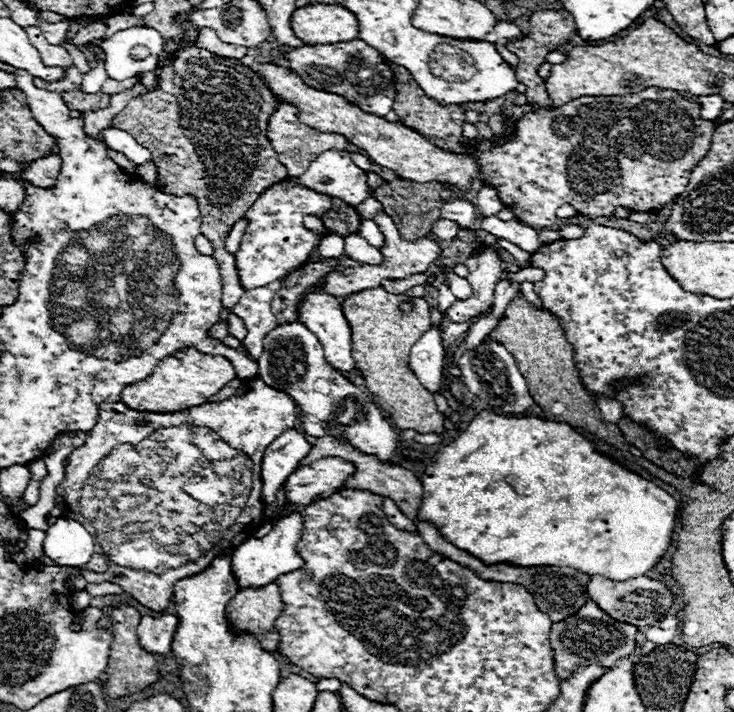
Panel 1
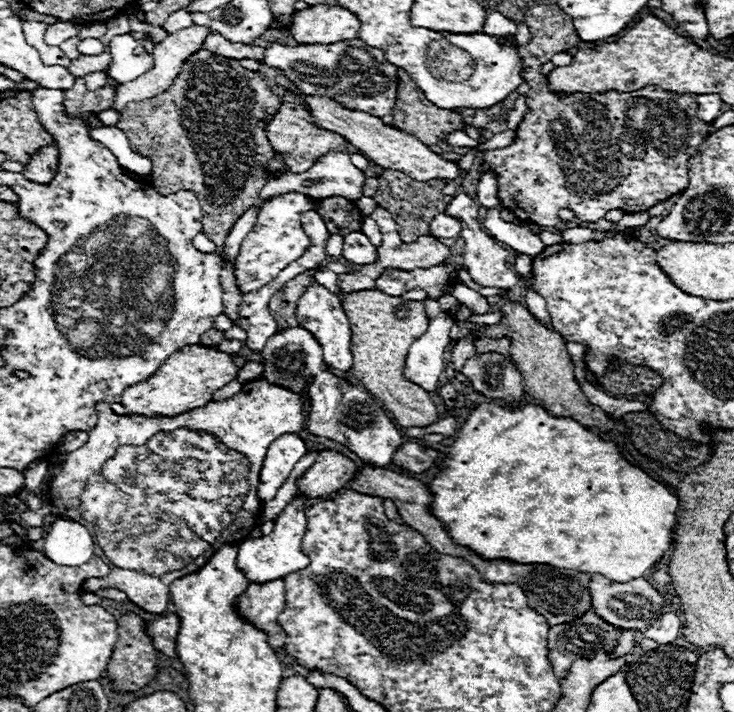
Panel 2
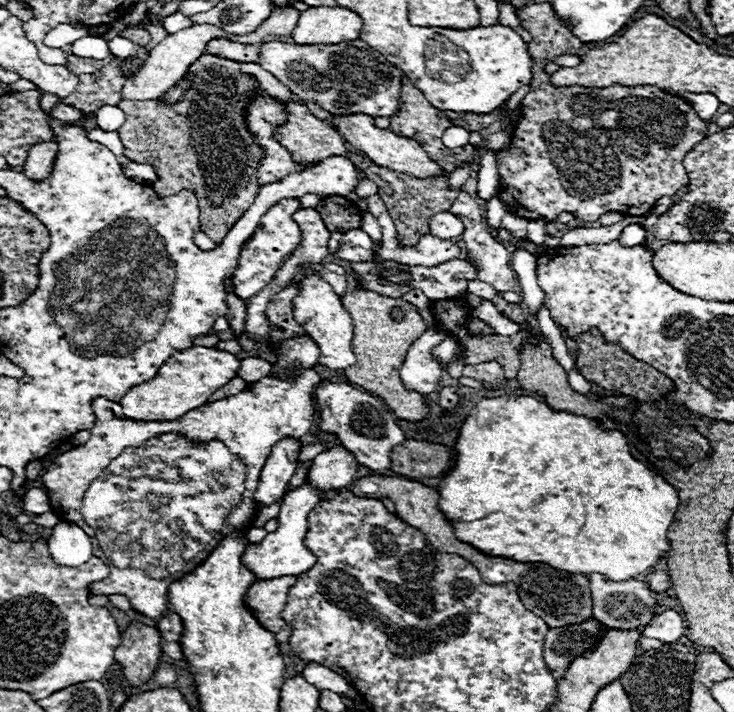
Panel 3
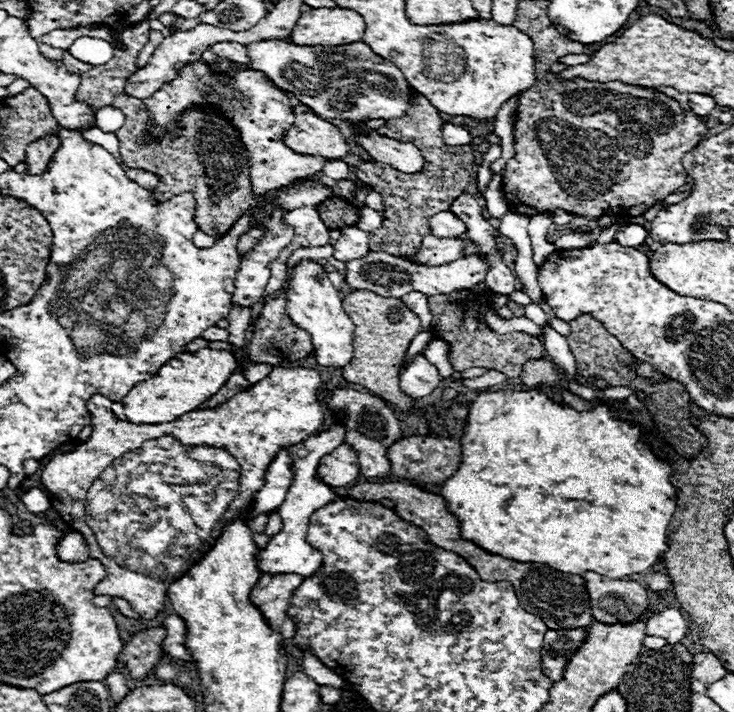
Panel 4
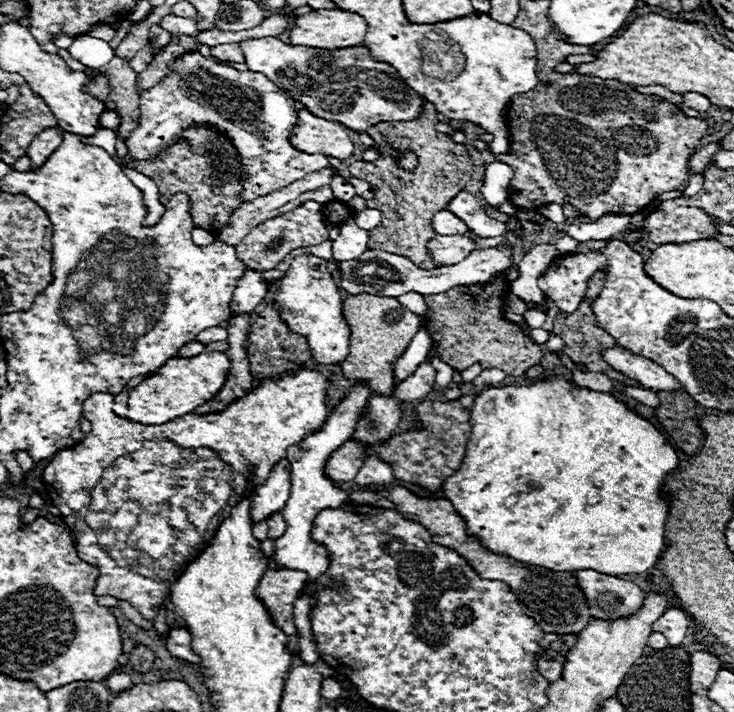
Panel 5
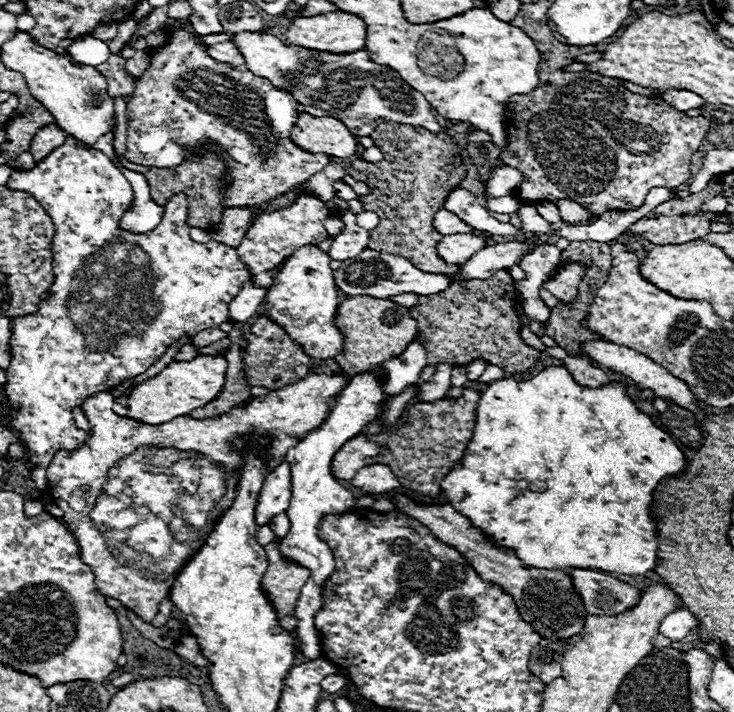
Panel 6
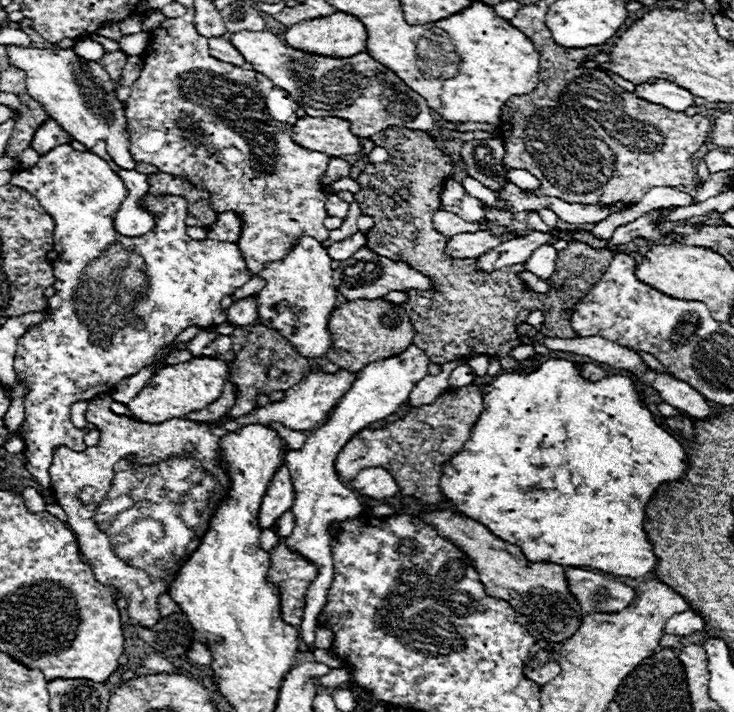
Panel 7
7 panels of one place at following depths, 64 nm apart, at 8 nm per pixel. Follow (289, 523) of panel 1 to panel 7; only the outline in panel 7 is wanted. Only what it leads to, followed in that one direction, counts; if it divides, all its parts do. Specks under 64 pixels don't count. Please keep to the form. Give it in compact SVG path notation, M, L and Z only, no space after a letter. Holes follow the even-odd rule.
M414 344L398 356L390 356L386 360L368 364L366 368L362 368L356 374L358 380L352 384L350 392L346 396L342 396L342 400L334 408L332 416L328 418L328 422L308 436L302 450L290 450L286 456L286 462L288 462L286 466L292 474L292 484L294 484L294 492L296 492L294 508L292 508L296 526L294 526L294 532L286 540L292 550L296 550L302 556L306 556L308 560L312 560L320 570L318 578L314 580L314 584L310 584L306 592L304 616L302 616L302 624L298 628L302 640L308 644L308 650L314 650L316 618L326 604L326 596L328 596L328 590L332 584L334 564L332 564L330 542L336 536L338 522L354 520L356 516L360 516L364 512L358 498L348 488L344 488L344 484L340 482L336 468L334 468L336 456L356 432L364 430L370 422L382 420L382 418L398 412L398 408L408 402L412 388L422 378L428 376L428 364L430 364L430 360L424 354L424 350Z

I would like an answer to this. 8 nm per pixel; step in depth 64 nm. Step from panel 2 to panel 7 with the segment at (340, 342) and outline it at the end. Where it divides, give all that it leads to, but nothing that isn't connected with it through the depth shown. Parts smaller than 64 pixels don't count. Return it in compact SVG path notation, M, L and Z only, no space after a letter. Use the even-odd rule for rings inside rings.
M302 236L282 260L268 262L258 272L258 276L266 280L266 286L254 294L258 302L258 322L280 332L304 358L320 358L332 344L328 318L336 308L338 290L332 282L330 262L328 250L318 240Z

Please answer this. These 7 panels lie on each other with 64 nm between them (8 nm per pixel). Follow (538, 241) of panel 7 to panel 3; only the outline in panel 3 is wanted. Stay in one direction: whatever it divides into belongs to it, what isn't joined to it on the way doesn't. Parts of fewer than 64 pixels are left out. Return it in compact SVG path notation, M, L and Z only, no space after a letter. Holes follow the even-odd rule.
M368 260L368 262L356 262L352 264L352 274L356 278L358 284L362 284L362 288L374 290L382 296L390 296L390 298L402 298L406 292L410 290L422 290L430 300L442 300L442 298L450 298L450 296L458 296L460 292L468 290L468 282L478 278L478 268L468 262L468 260L450 260L446 264L438 264L434 268L426 268L426 266L404 266L398 264L394 260Z

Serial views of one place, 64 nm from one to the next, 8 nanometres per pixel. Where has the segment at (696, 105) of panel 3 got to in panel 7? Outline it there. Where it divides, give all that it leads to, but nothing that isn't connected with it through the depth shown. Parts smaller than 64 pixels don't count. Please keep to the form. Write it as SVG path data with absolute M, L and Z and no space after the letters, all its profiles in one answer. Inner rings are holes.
M648 80L644 84L638 84L634 94L642 100L648 100L652 104L664 106L674 112L682 112L684 108L694 104L694 96L688 90L668 80Z

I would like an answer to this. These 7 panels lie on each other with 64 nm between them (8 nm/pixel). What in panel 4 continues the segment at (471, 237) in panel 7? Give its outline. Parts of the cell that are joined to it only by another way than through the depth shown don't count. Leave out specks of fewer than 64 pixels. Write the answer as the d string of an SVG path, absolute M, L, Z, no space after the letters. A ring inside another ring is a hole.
M426 236L422 240L422 248L418 252L418 258L412 262L422 262L428 266L440 266L450 264L454 260L464 258L466 242L462 238L438 238L438 236Z

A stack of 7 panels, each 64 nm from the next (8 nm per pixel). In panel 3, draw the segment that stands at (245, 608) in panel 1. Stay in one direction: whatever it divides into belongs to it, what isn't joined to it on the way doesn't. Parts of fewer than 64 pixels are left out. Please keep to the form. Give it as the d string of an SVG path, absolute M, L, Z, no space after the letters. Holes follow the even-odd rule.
M282 576L272 580L256 580L246 594L246 604L252 608L254 616L260 620L260 624L276 634L278 642L290 640L290 626L280 618L286 600L288 590L296 584L296 576Z

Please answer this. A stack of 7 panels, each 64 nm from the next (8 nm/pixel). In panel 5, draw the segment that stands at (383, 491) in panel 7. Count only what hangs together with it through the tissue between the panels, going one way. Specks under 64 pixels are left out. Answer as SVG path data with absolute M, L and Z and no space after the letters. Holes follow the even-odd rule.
M368 456L368 460L364 462L364 466L360 468L360 472L356 474L354 482L362 488L384 488L384 486L392 486L394 484L394 474L390 464L378 460L376 456Z

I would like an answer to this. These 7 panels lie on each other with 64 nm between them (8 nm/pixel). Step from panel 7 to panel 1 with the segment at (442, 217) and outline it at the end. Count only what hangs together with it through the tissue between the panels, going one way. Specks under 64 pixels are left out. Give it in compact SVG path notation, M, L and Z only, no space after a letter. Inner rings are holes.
M438 218L432 226L432 234L438 236L440 240L452 240L456 238L458 234L458 224L454 220L444 220L444 218Z

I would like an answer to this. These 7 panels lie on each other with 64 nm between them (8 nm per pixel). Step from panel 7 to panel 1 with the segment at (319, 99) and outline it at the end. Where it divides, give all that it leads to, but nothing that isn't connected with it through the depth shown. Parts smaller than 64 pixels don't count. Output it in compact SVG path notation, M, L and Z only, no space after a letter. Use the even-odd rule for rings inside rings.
M360 38L350 40L346 44L316 44L316 46L300 46L292 50L280 50L274 48L270 50L272 62L286 60L286 66L300 76L306 86L324 90L330 94L338 94L346 98L350 104L358 106L360 110L384 118L394 104L396 88L394 88L394 74L388 68L388 64L372 64L372 66L362 66L362 60L358 58L358 42Z

